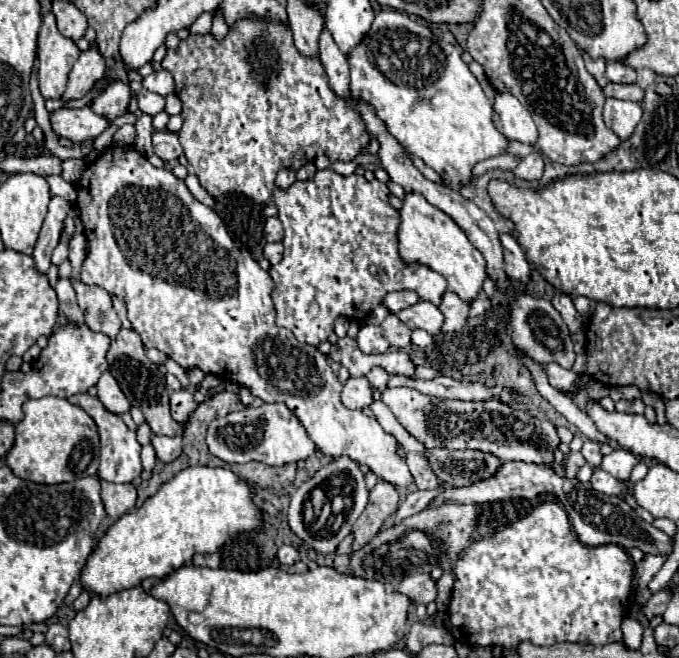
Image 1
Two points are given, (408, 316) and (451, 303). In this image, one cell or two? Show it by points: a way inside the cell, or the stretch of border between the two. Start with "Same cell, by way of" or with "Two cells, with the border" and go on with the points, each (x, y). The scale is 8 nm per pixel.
Two cells, with the border (439, 307), (440, 312), (442, 312), (442, 314), (444, 314), (445, 316), (445, 324), (442, 326), (442, 333)

